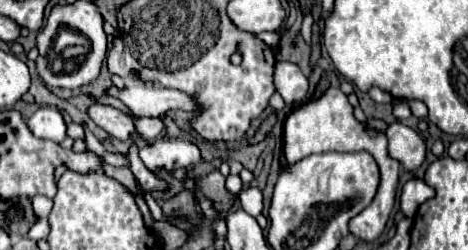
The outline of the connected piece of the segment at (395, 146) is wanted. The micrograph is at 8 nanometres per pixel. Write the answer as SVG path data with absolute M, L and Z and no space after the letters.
M401 121L389 125L385 133L389 139L389 155L393 159L399 159L399 163L403 163L403 169L415 171L423 163L427 151L419 133Z

